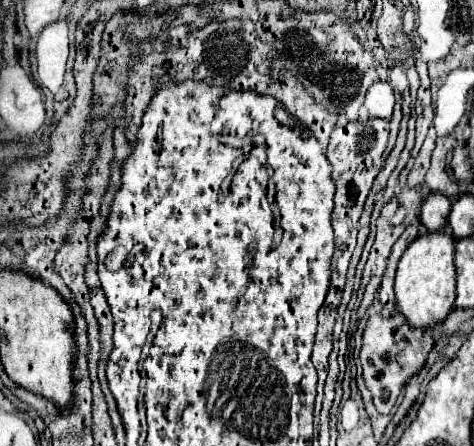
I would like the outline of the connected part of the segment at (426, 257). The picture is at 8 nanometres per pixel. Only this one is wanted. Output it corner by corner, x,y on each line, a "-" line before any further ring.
447,230
427,232
417,236
403,252
397,276
395,296
399,310
413,322
413,326
437,326
447,318
455,306
455,238

